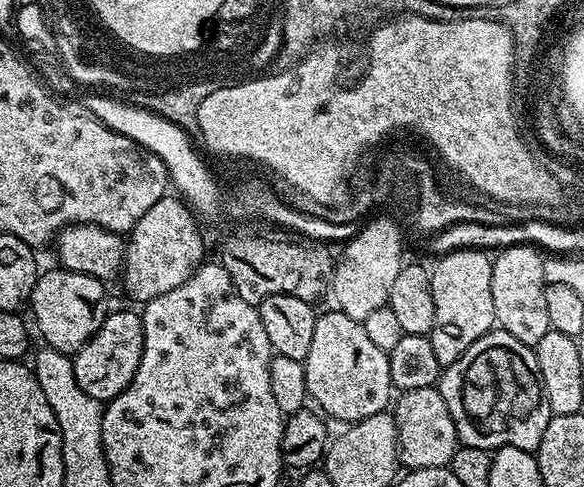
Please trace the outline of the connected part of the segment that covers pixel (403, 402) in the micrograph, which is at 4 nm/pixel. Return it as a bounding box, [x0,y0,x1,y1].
[394,386,458,470]

